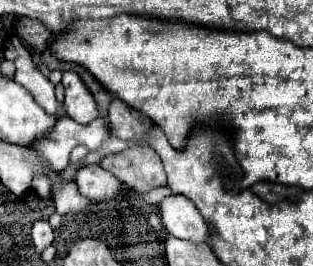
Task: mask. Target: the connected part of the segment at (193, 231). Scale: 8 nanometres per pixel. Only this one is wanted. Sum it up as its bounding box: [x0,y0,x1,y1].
[161,195,211,243]

